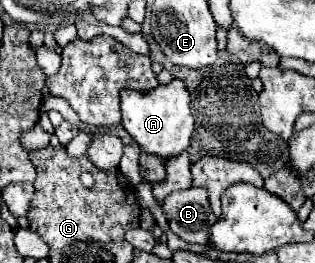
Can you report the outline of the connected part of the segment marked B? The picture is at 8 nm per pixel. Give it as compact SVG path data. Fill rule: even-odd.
M202 188L172 192L162 204L168 226L188 244L208 244L208 230L216 220Z

